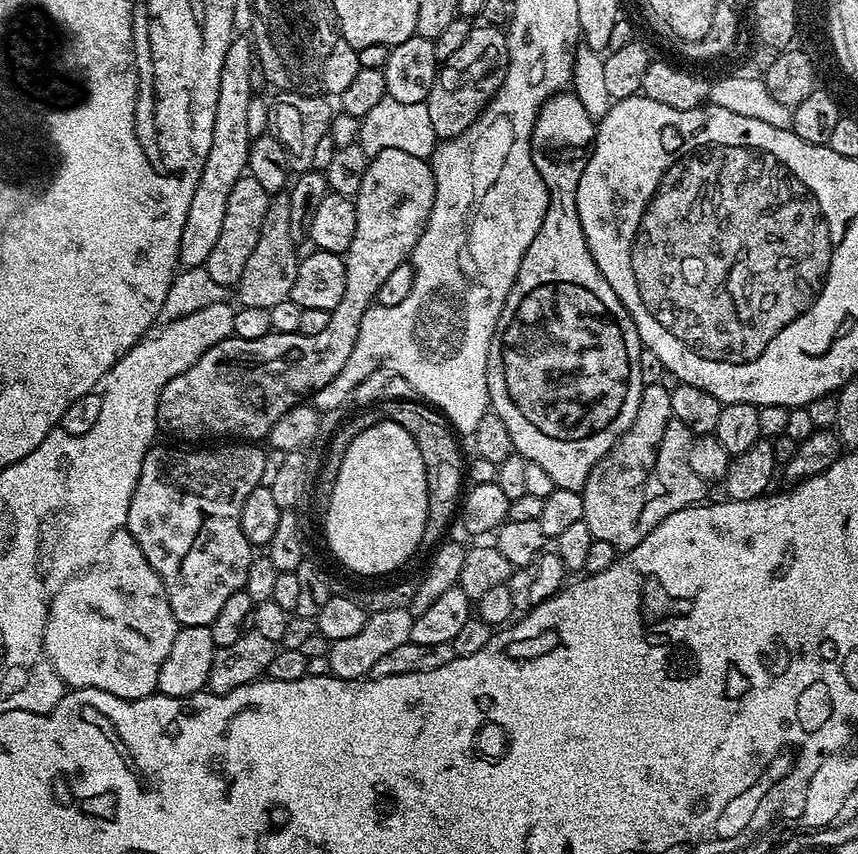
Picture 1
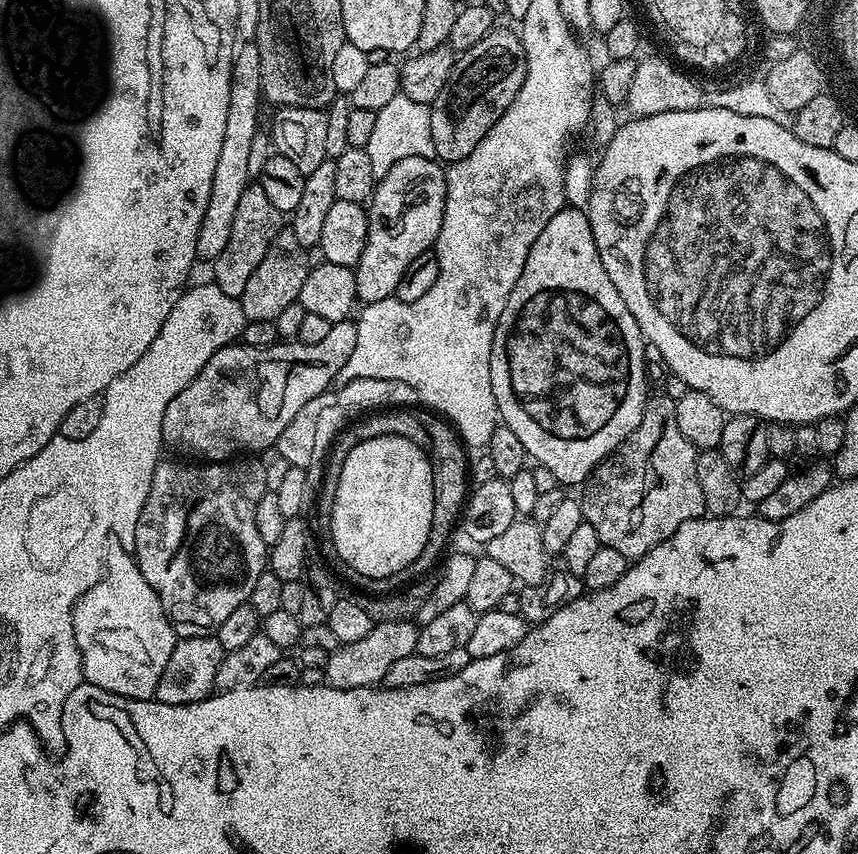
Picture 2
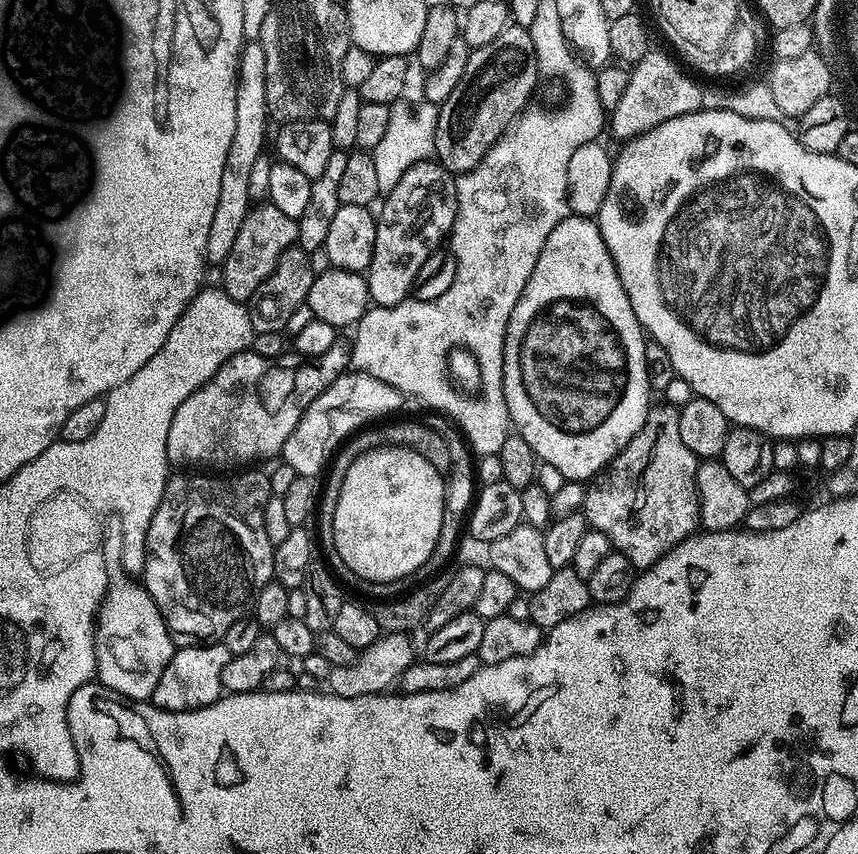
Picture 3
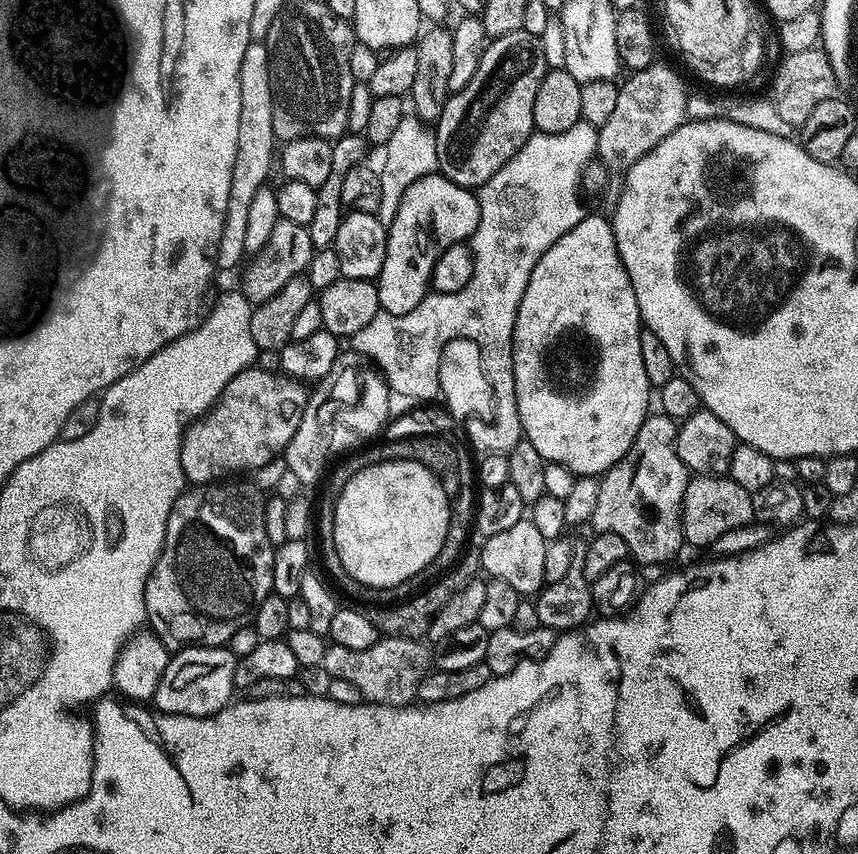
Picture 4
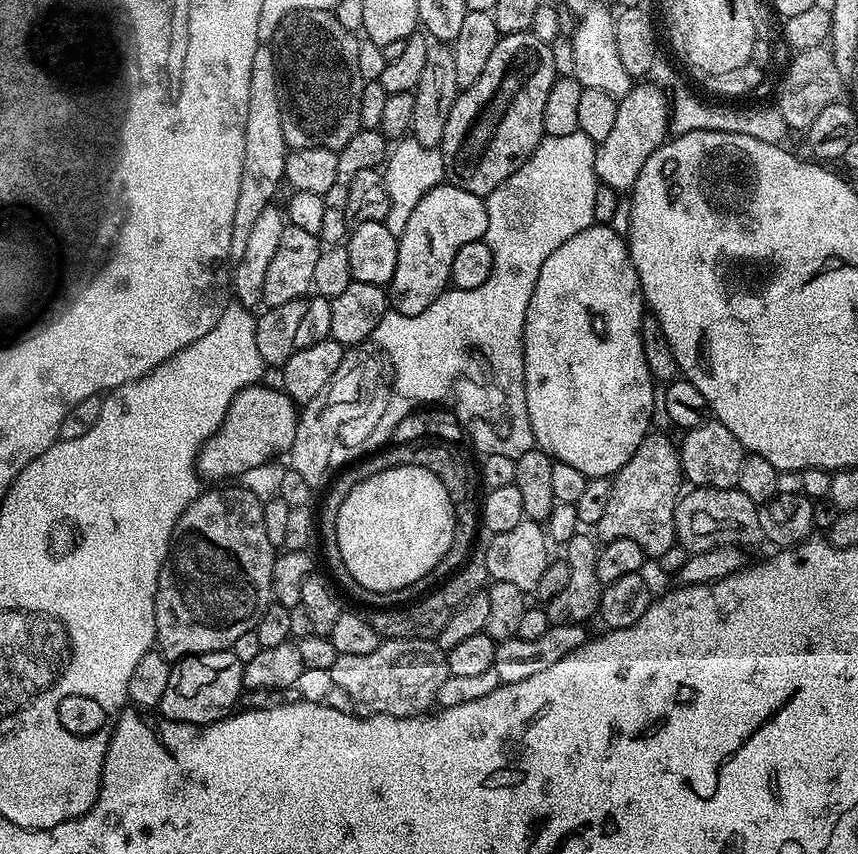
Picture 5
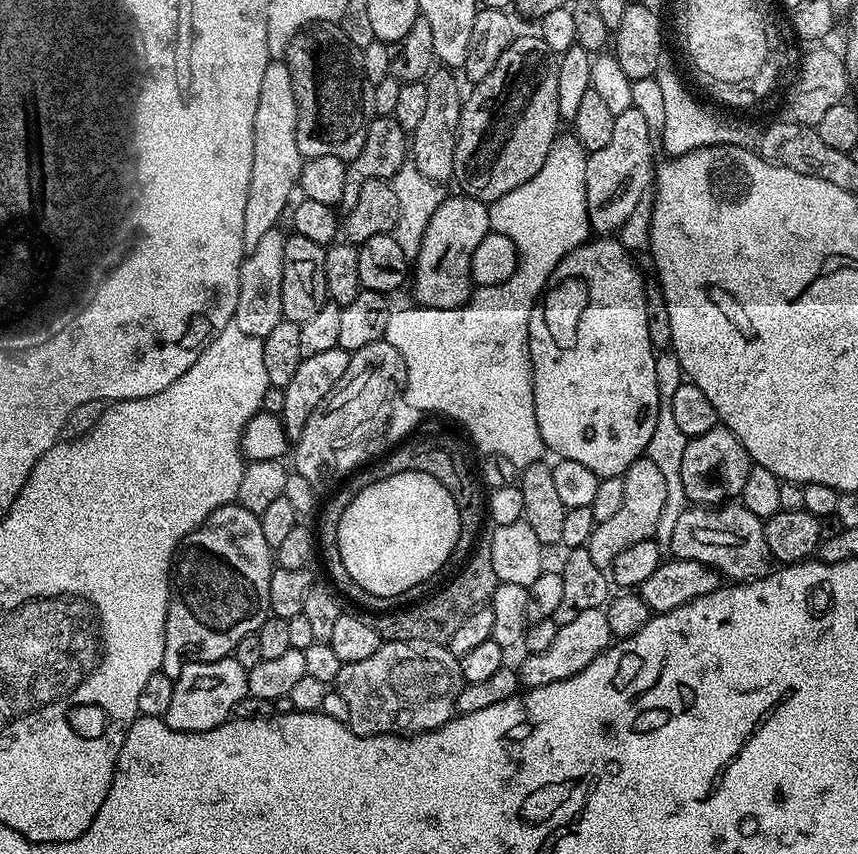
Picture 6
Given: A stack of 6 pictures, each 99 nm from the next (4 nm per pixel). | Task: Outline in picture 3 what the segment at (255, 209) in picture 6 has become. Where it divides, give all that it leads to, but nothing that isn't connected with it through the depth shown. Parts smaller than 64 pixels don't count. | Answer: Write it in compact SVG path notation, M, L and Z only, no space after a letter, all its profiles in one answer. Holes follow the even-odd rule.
M259 42L245 43L240 49L240 65L236 67L236 101L234 102L234 138L230 141L230 154L226 154L226 166L222 169L222 191L218 194L218 210L214 210L214 226L210 230L210 238L206 246L206 260L209 265L223 265L224 259L234 250L234 240L242 230L242 222L248 217L254 201L250 198L250 173L254 162L265 155L264 139L268 136L270 113L266 102L266 50L262 50Z

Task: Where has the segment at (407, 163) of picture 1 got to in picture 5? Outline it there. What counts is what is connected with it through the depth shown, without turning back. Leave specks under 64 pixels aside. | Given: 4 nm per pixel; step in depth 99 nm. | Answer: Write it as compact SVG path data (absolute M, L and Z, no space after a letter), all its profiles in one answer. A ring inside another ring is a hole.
M445 182L434 186L414 206L406 230L398 237L398 266L390 285L390 304L399 315L417 316L437 300L449 287L454 256L466 242L483 240L488 225L488 205L485 197L462 190L457 184ZM261 383L243 388L230 402L230 410L217 432L200 447L196 471L208 482L220 482L223 476L240 478L254 466L275 461L287 453L294 442L298 405L285 391L270 390Z

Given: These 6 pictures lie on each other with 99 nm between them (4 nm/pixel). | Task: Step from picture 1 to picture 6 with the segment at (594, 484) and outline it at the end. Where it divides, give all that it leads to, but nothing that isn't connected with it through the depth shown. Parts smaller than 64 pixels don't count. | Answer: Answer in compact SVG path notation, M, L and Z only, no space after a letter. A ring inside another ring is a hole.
M647 458L635 460L623 477L625 495L622 497L622 508L618 510L618 514L614 514L614 518L596 525L586 545L590 559L605 570L611 569L614 558L618 558L622 550L634 546L634 542L655 537L658 518L662 518L662 506L666 506L666 481L662 479L654 462Z

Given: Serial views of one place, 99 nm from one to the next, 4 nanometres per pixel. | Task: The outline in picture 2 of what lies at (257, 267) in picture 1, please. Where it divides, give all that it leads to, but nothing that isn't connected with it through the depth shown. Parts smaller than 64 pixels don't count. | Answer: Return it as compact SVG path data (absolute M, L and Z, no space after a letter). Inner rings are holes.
M281 227L274 242L270 242L270 250L266 250L262 262L258 264L258 270L250 274L250 279L246 282L246 290L242 290L242 294L238 297L245 321L271 320L275 322L278 314L286 310L286 306L299 301L308 270L306 248L298 243L298 238L294 238L291 227Z

